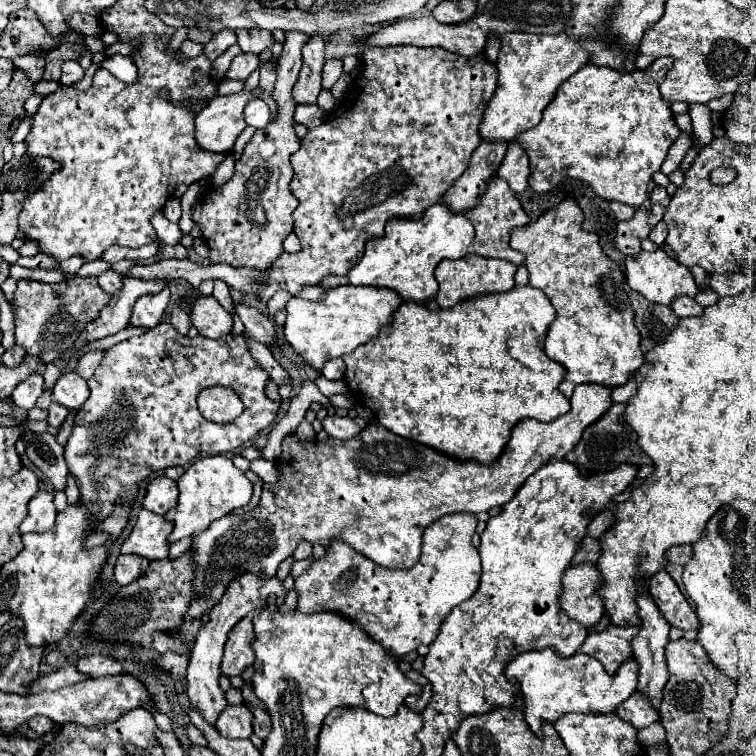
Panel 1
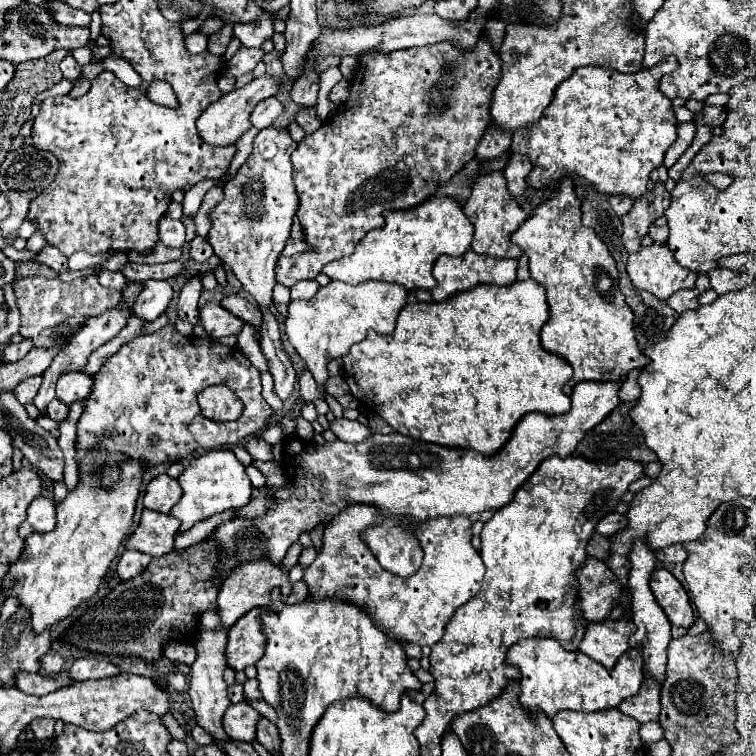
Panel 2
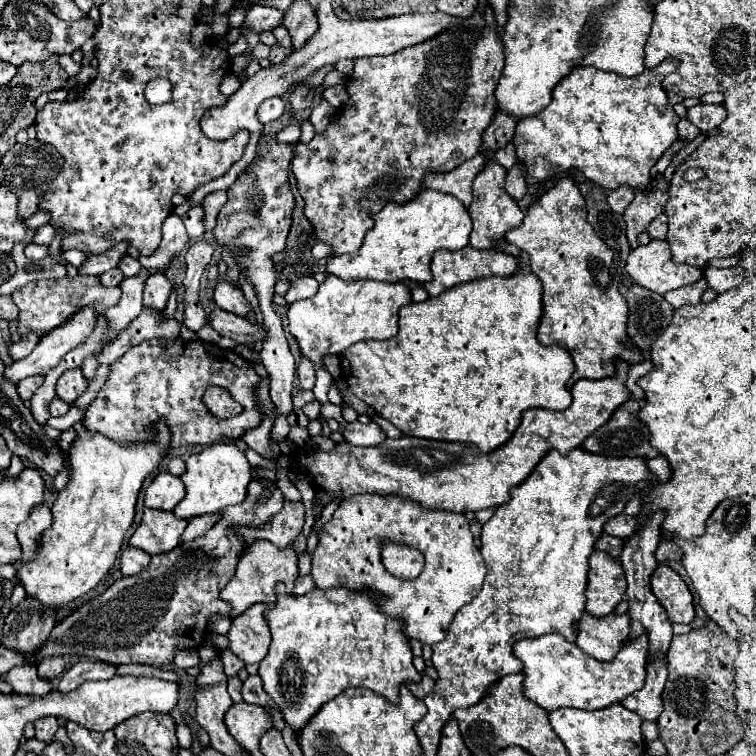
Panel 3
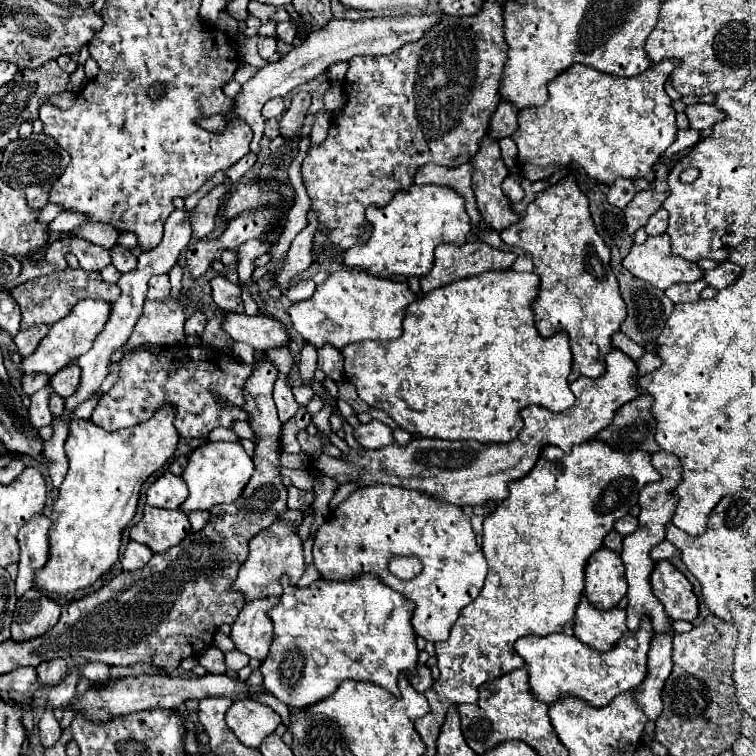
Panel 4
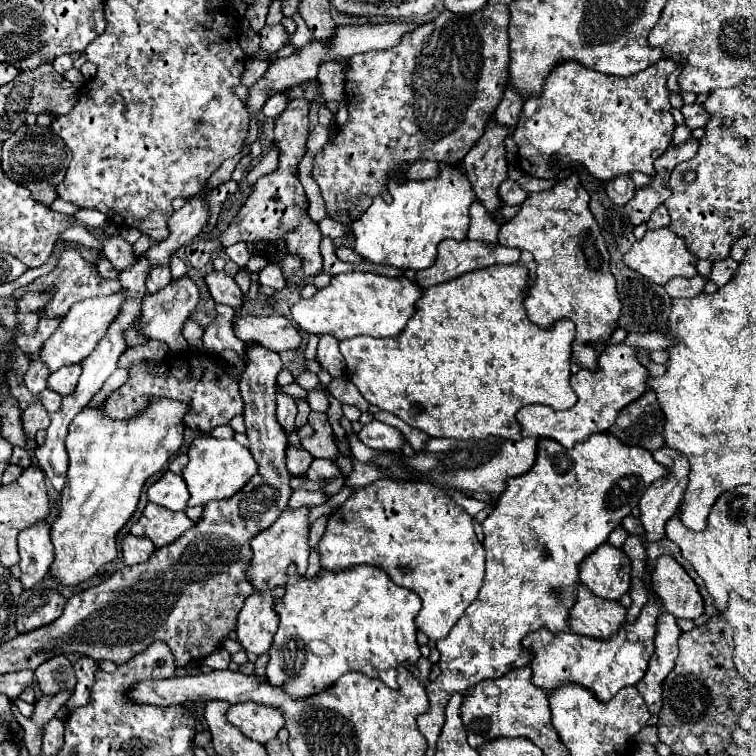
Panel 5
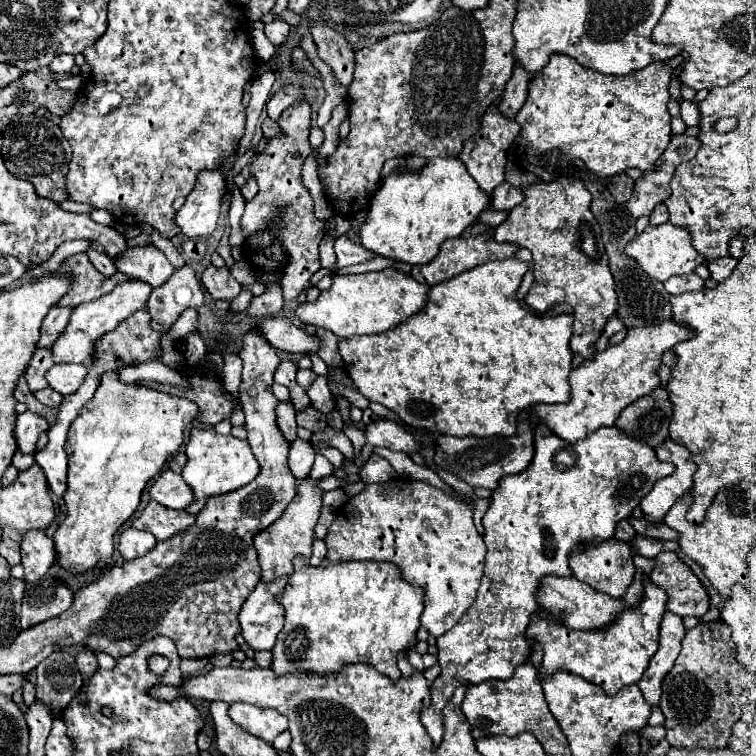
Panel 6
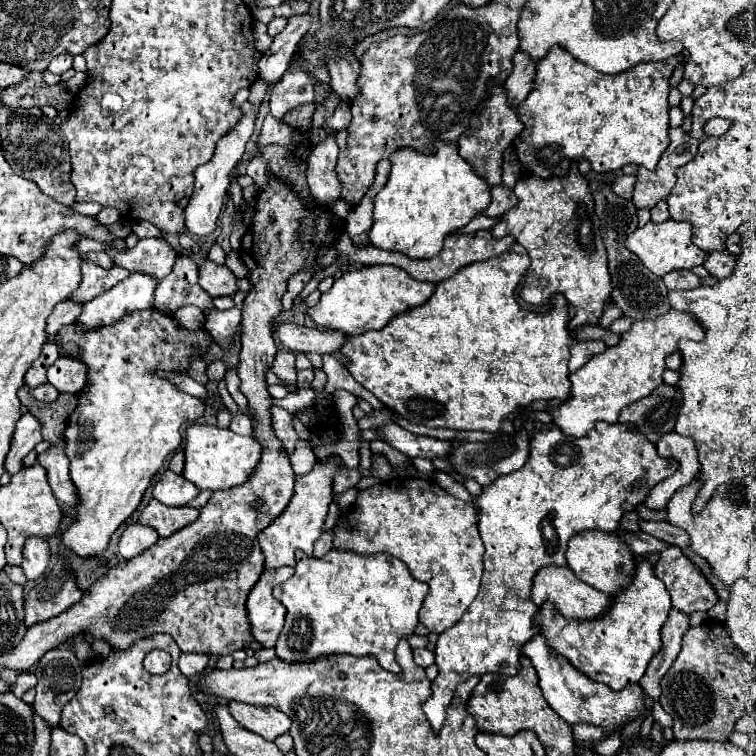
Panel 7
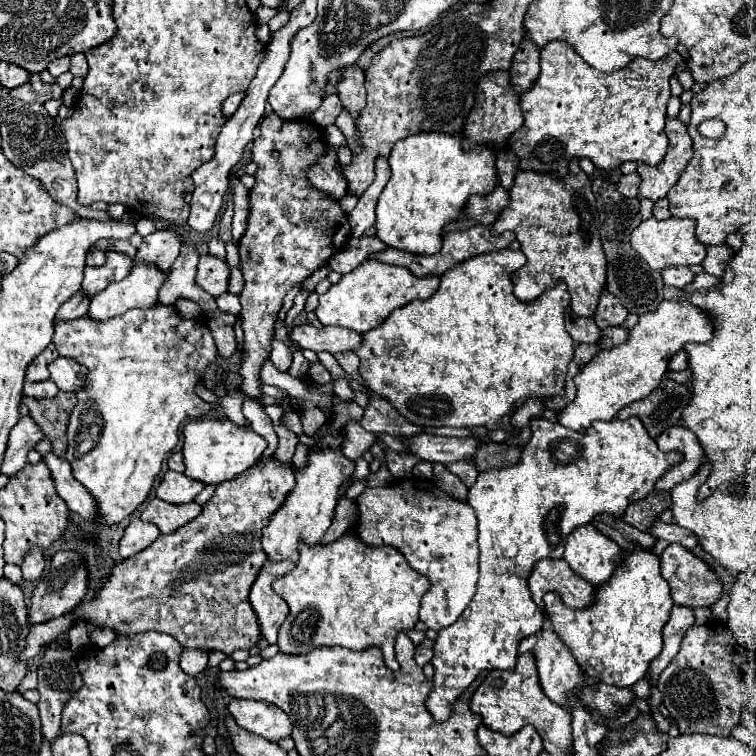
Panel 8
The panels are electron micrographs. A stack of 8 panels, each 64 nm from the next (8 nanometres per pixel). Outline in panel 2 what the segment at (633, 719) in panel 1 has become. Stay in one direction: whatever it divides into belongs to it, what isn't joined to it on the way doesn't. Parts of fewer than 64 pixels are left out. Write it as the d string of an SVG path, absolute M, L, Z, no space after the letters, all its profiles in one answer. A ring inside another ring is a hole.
M646 680L644 686L638 690L636 696L630 696L628 700L624 700L618 710L626 716L632 716L634 720L638 720L640 724L658 720L658 712L660 712L660 684L656 684L654 680Z

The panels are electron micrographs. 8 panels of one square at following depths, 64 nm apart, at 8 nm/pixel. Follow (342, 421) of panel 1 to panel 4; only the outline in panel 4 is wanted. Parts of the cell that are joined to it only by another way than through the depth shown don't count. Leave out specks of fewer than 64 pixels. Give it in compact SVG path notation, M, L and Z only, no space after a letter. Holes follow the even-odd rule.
M372 420L370 424L360 424L358 428L354 428L354 440L368 450L376 450L394 442L392 430L378 420Z

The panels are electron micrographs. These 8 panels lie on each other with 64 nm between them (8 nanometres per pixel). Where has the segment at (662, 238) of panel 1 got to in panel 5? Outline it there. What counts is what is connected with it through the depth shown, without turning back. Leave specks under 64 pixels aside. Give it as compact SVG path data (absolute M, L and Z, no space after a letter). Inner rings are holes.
M658 206L656 212L652 212L650 220L646 222L648 230L658 230L658 228L666 228L670 224L670 216L668 216L668 210L666 206Z

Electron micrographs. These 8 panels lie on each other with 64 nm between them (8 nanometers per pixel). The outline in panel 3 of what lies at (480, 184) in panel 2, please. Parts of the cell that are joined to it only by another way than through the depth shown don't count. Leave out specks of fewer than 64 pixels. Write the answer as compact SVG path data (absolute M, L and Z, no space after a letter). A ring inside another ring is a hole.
M488 162L486 168L474 178L474 200L468 206L468 214L472 218L474 230L470 234L470 246L472 248L488 248L488 250L498 250L496 242L504 240L504 234L510 232L512 228L518 228L522 224L524 212L520 210L518 202L512 200L512 196L508 196L508 192L504 190L504 178L506 178L506 170L496 164L496 162Z

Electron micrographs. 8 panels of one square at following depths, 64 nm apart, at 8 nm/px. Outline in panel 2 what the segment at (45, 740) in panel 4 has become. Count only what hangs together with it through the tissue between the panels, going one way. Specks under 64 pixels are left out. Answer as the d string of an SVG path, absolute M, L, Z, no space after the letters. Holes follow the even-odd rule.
M36 718L30 722L30 728L32 728L36 740L44 740L54 734L54 720L52 718Z

